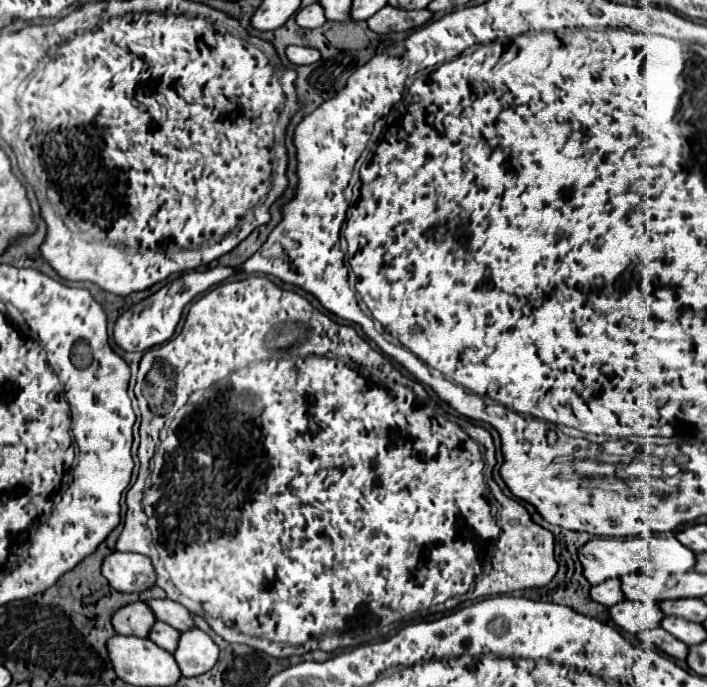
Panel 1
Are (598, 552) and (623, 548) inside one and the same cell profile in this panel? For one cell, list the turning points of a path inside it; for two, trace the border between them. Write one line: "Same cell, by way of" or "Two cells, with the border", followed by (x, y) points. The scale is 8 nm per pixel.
Same cell, by way of (618, 548)

